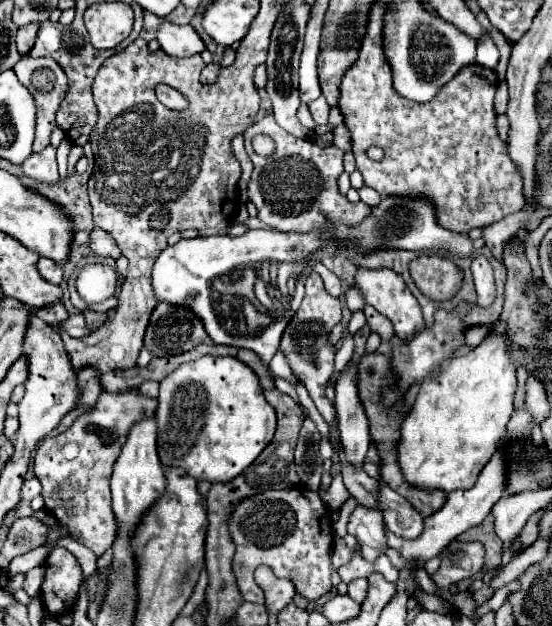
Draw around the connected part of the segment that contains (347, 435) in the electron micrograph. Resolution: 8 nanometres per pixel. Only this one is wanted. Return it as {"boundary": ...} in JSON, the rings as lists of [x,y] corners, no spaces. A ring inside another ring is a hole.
{"boundary":[[[351,366],[339,378],[335,386],[335,408],[337,408],[337,418],[339,418],[337,426],[341,434],[343,454],[353,468],[361,470],[371,436],[369,436],[369,420],[357,396],[355,372],[357,372],[357,366]]]}

